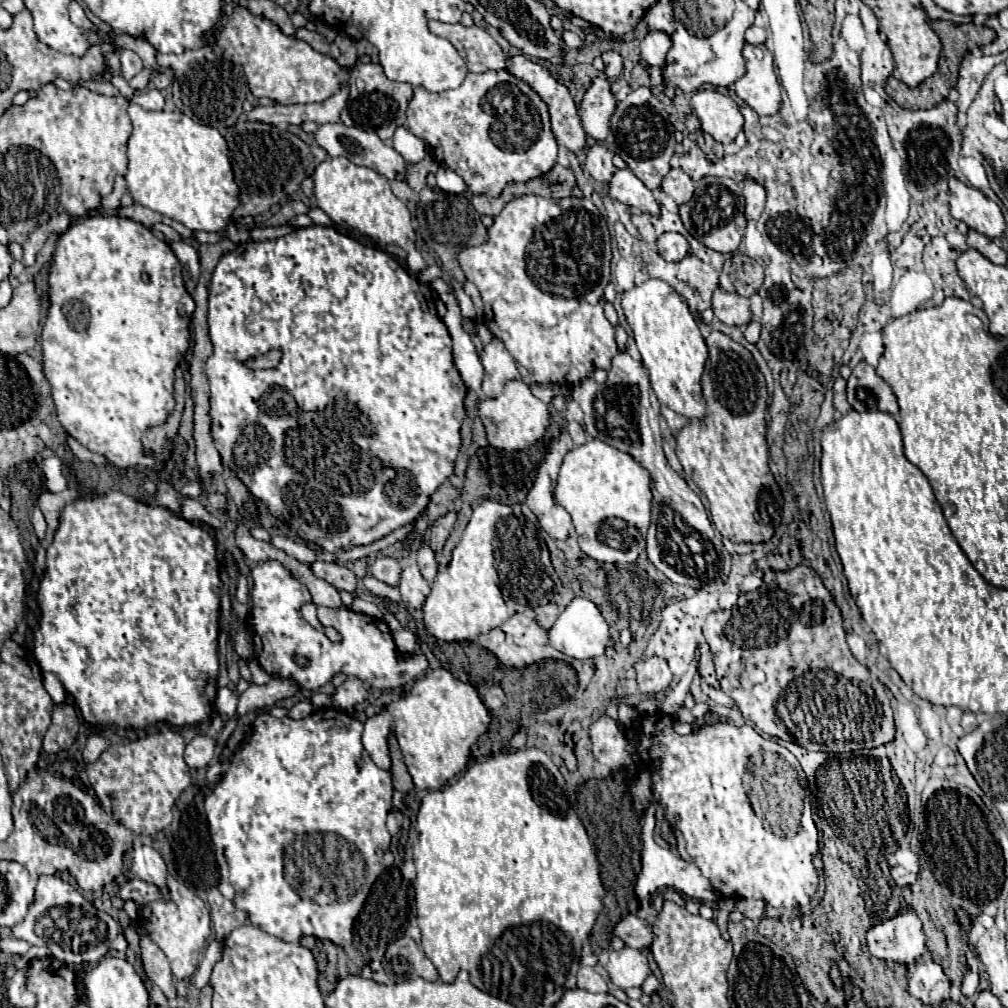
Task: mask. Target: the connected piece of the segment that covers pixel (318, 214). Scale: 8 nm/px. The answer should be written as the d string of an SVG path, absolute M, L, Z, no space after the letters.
M320 208L310 209L307 215L314 221L316 225L334 226L334 222Z

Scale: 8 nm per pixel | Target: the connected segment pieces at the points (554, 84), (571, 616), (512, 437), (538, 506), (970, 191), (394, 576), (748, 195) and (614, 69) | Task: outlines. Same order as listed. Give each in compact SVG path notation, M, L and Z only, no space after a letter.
M523 54L509 56L509 58L505 58L505 62L507 62L507 72L511 72L511 74L517 76L519 80L527 82L527 84L541 96L541 100L547 104L549 116L551 116L551 130L553 130L553 136L555 136L557 144L563 144L565 148L569 148L569 150L575 152L575 154L581 154L581 152L585 150L585 144L587 144L587 142L585 142L583 128L581 128L579 118L577 118L577 106L575 106L575 102L573 102L573 98L571 98L571 94L569 94L569 88L559 82L557 74L549 72L545 66L541 66L541 64L533 62L533 60L529 60L529 58L523 56Z
M573 598L549 630L549 644L553 648L557 648L559 652L563 652L571 658L577 658L577 660L601 656L605 652L607 642L609 642L609 626L607 626L605 618L601 616L599 608L587 598Z
M509 380L503 394L495 400L479 402L479 416L487 428L487 440L501 450L523 450L539 440L549 426L549 406L533 396L531 388L523 380Z
M563 432L557 440L551 440L551 448L547 450L547 456L543 458L535 484L529 490L525 500L525 504L537 516L541 528L555 540L567 540L571 530L571 516L567 514L563 506L555 502L555 496L553 496L559 466L563 462L563 456L571 448L573 448L573 440L567 432Z
M959 178L949 180L949 208L955 220L965 222L969 228L989 238L999 238L1005 232L1005 220L999 206Z
M377 558L375 564L369 568L369 574L373 578L377 578L379 582L385 582L385 584L397 588L399 578L401 578L399 560L395 560L395 558Z
M745 178L743 180L743 196L745 196L745 214L747 214L747 220L757 220L765 208L765 198L767 198L767 192L765 188L755 182L753 178Z
M603 52L603 62L605 62L605 74L607 78L615 78L623 70L623 60L617 52Z

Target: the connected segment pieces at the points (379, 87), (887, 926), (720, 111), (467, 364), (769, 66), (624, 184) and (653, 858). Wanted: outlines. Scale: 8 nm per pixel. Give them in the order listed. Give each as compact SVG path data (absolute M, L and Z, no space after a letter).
M357 64L349 74L349 88L349 102L341 112L341 122L345 126L357 126L363 130L377 132L381 140L393 138L395 128L405 124L405 110L413 96L413 86L389 80L381 64Z
M899 908L895 916L871 926L865 938L869 952L881 960L895 960L909 966L925 952L921 920L911 908Z
M697 90L691 98L691 108L703 132L711 134L721 144L733 142L743 128L743 114L735 100L717 90Z
M435 278L431 282L431 286L437 290L441 302L447 306L447 314L443 318L443 322L447 324L449 328L449 334L453 338L453 356L455 356L455 366L463 378L463 382L479 392L481 390L481 382L483 382L483 376L485 376L485 368L475 352L475 346L469 338L469 334L463 330L461 322L463 322L463 316L459 312L459 304L457 304L457 298L455 294L451 292L451 288L447 286L447 282L443 278Z
M745 44L743 58L747 62L747 74L733 84L735 94L743 102L747 102L757 114L763 114L763 116L777 114L779 108L781 108L781 84L777 82L777 76L775 76L775 70L773 70L773 54L765 48L765 44L763 46Z
M617 170L611 184L605 184L605 190L611 198L635 206L641 212L659 214L659 202L655 200L653 192L631 172L631 170Z
M651 803L643 817L643 852L641 852L643 868L641 868L641 874L637 878L637 886L635 886L637 898L647 898L649 894L653 894L655 890L659 890L661 886L667 886L667 888L677 890L679 894L685 894L685 896L701 900L701 902L707 902L707 900L715 902L715 900L719 900L719 894L713 888L713 884L701 874L701 870L693 862L687 862L681 856L673 854L669 848L663 848L663 846L655 844L653 830L656 825L655 814L657 808L657 803Z

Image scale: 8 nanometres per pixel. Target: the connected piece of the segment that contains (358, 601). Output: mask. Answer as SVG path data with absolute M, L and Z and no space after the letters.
M359 597L353 600L351 610L353 612L359 612L359 614L367 614L367 616L375 616L375 618L381 618L381 610L373 604L373 602L365 601Z

